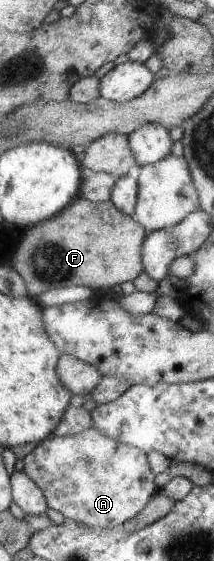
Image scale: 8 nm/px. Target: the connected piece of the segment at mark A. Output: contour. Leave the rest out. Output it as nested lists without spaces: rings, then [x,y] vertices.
[[[94,427],[79,435],[47,439],[23,461],[23,470],[43,489],[49,507],[93,530],[124,524],[141,513],[159,493],[149,455],[139,447],[119,443]]]

